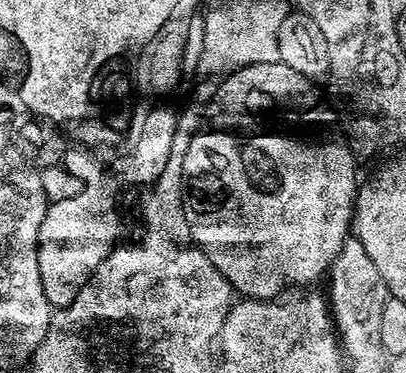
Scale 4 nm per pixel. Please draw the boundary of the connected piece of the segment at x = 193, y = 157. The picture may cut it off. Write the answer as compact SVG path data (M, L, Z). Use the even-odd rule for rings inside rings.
M275 59L270 61L259 61L258 63L250 63L238 67L238 71L230 71L230 75L226 75L226 79L222 79L222 83L218 83L218 87L214 87L214 91L206 99L204 110L200 116L200 122L196 125L194 135L188 144L188 150L184 153L184 157L180 160L180 198L178 199L178 223L182 223L182 231L184 232L183 240L192 244L201 261L228 287L231 295L236 299L243 299L249 303L262 303L272 301L281 297L282 293L292 293L295 289L304 289L308 285L313 285L321 280L321 277L329 270L330 264L336 254L340 252L345 241L349 238L350 230L353 228L356 219L356 190L358 188L358 169L356 173L356 165L352 162L352 153L354 147L348 142L346 131L342 127L342 123L338 119L338 115L334 115L334 111L330 107L330 103L326 103L326 95L323 88L313 78L302 75L299 71L294 71L294 67L290 67L286 63Z

